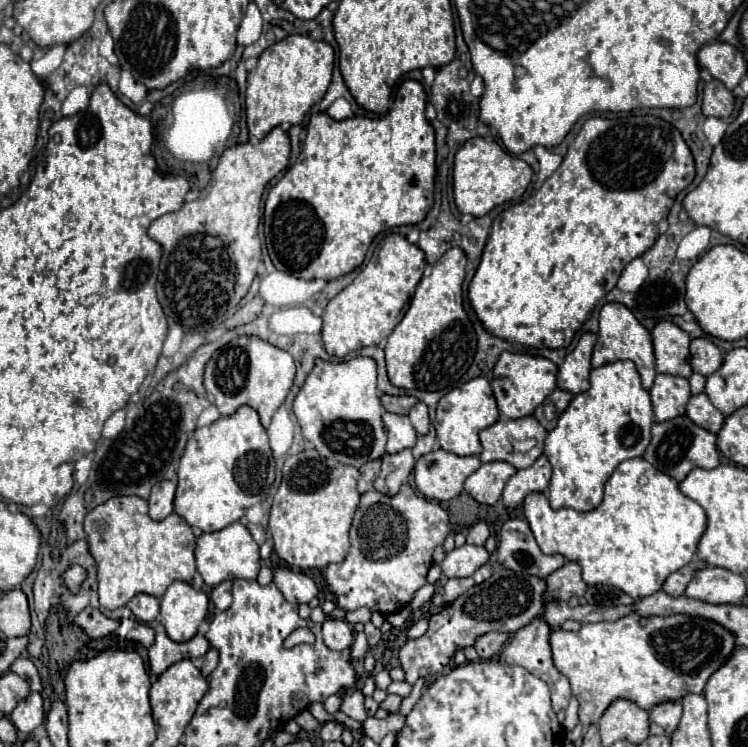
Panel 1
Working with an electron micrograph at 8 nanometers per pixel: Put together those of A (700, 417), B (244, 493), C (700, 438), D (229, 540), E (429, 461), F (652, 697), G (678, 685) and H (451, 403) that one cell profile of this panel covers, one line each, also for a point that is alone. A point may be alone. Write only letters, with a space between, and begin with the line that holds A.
A
B
C
D
E
F G
H

